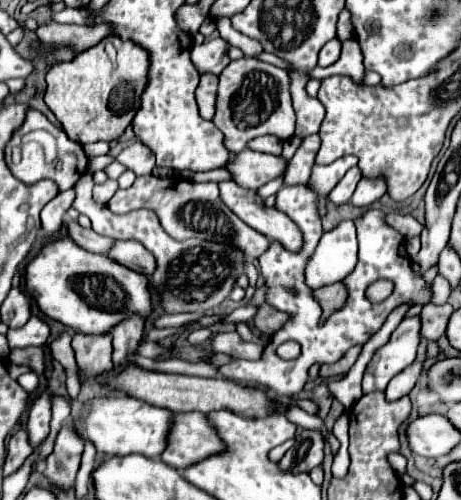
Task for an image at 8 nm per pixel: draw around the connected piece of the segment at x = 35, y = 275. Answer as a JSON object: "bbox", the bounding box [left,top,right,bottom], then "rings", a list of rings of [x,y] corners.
{"bbox":[26,236,152,334],"rings":[[[68,236],[46,244],[28,264],[26,288],[48,318],[58,320],[80,334],[110,334],[120,320],[126,320],[132,314],[142,318],[150,318],[152,314],[152,296],[146,276],[110,260],[108,256],[78,248]]]}

